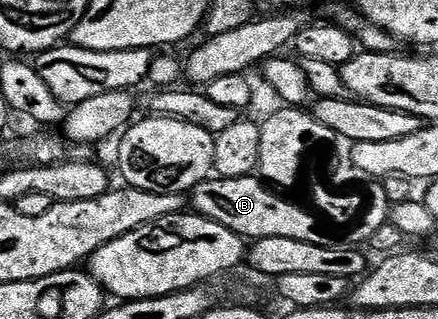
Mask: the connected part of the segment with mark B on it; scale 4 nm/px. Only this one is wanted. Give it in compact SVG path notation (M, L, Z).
M210 176L191 192L192 209L204 218L215 220L215 224L223 224L223 228L231 228L231 232L241 235L246 240L284 236L291 240L307 240L307 244L319 244L319 248L364 247L371 240L371 236L375 236L375 232L379 232L379 228L383 228L390 221L391 203L377 202L377 210L369 214L369 226L361 226L361 230L353 230L353 234L337 234L337 230L329 230L329 226L321 226L317 218L309 218L309 214L304 214L303 205L288 202L277 194L280 193L257 176L247 178Z

